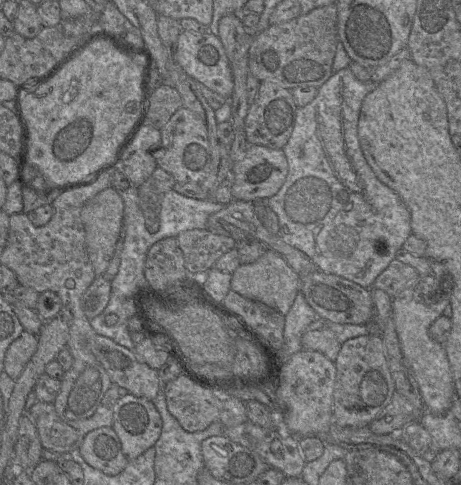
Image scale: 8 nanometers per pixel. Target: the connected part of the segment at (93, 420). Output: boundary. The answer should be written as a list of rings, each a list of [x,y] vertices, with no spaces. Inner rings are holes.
[[[111,383],[95,413],[91,417],[82,420],[65,421],[58,416],[53,403],[37,401],[28,413],[37,428],[43,449],[68,457],[72,451],[79,450],[86,434],[101,427],[112,427],[114,406],[121,397],[119,388],[120,386],[117,384]]]

